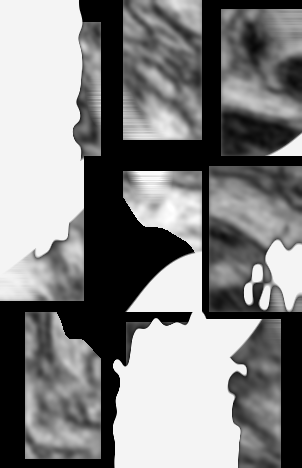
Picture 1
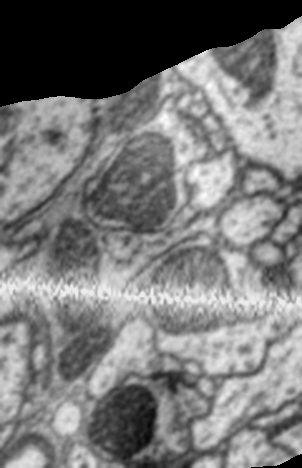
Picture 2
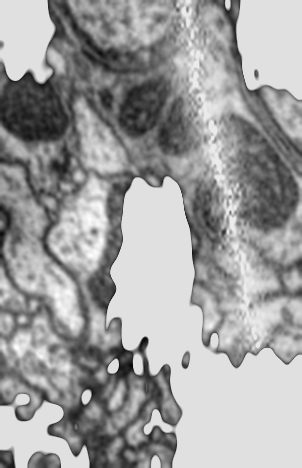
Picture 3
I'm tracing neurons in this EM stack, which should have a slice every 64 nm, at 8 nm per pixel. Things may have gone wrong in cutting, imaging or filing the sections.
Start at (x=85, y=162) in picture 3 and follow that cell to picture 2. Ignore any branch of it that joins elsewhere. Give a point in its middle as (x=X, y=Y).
(x=135, y=351)

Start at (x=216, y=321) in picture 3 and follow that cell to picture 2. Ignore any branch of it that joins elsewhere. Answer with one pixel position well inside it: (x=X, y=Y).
(x=249, y=219)

